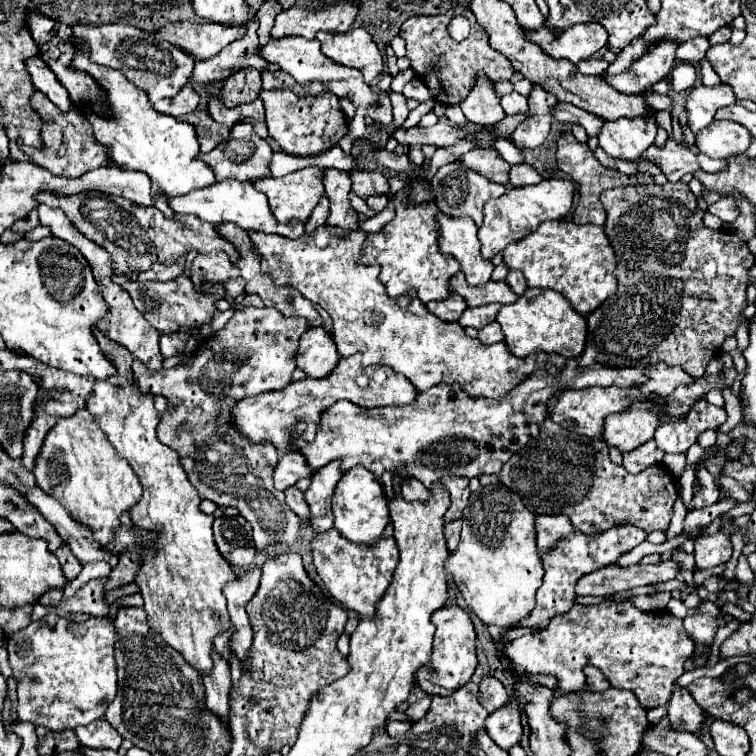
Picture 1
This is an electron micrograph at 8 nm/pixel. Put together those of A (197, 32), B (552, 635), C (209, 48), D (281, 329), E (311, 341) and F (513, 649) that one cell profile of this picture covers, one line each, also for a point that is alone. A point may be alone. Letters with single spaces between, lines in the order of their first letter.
A C
B F
D
E

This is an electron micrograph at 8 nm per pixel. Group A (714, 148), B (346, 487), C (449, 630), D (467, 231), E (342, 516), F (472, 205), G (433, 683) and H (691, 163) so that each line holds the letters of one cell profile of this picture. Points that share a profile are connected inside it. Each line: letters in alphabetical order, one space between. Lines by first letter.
A
B E
C G
D
F
H

